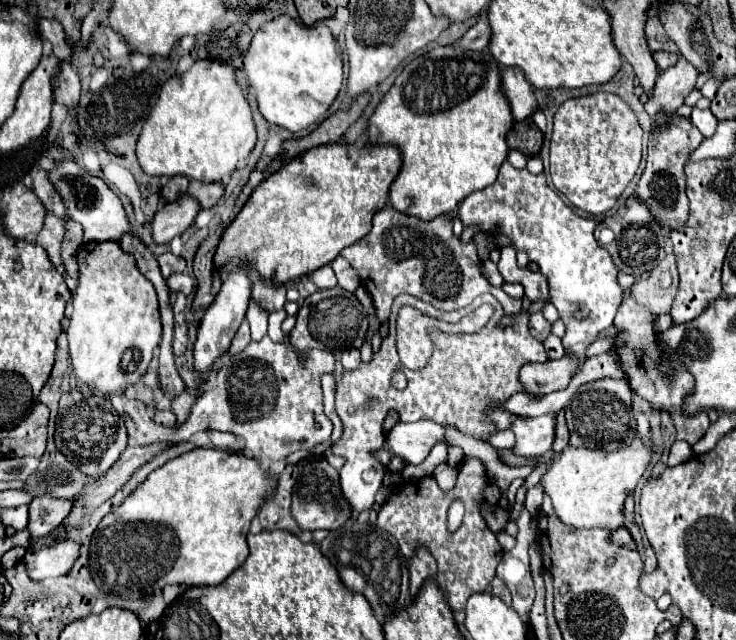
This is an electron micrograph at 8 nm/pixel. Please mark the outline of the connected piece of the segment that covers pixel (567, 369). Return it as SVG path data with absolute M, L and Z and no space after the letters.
M548 359L544 363L528 363L520 369L520 383L532 395L548 395L566 389L572 377L572 363L568 359Z

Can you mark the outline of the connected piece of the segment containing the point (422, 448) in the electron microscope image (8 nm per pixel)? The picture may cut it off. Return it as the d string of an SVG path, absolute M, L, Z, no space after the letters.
M428 421L396 423L386 435L388 451L408 465L420 465L438 441L444 441L444 429Z

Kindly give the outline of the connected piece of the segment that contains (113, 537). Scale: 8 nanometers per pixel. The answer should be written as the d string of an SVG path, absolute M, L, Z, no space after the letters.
M192 449L176 459L170 459L156 471L152 471L146 481L142 481L136 491L126 497L126 501L114 507L98 525L94 533L104 537L92 537L90 543L90 573L100 589L104 601L110 607L138 607L140 601L162 591L166 585L184 587L214 587L220 585L246 557L248 545L246 535L252 517L274 487L274 481L264 475L254 457L228 453L222 449Z

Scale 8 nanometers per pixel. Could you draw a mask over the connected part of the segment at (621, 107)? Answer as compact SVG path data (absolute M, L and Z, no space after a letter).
M592 93L562 103L554 115L550 175L554 187L592 215L610 211L640 165L642 129L628 103L614 93Z

